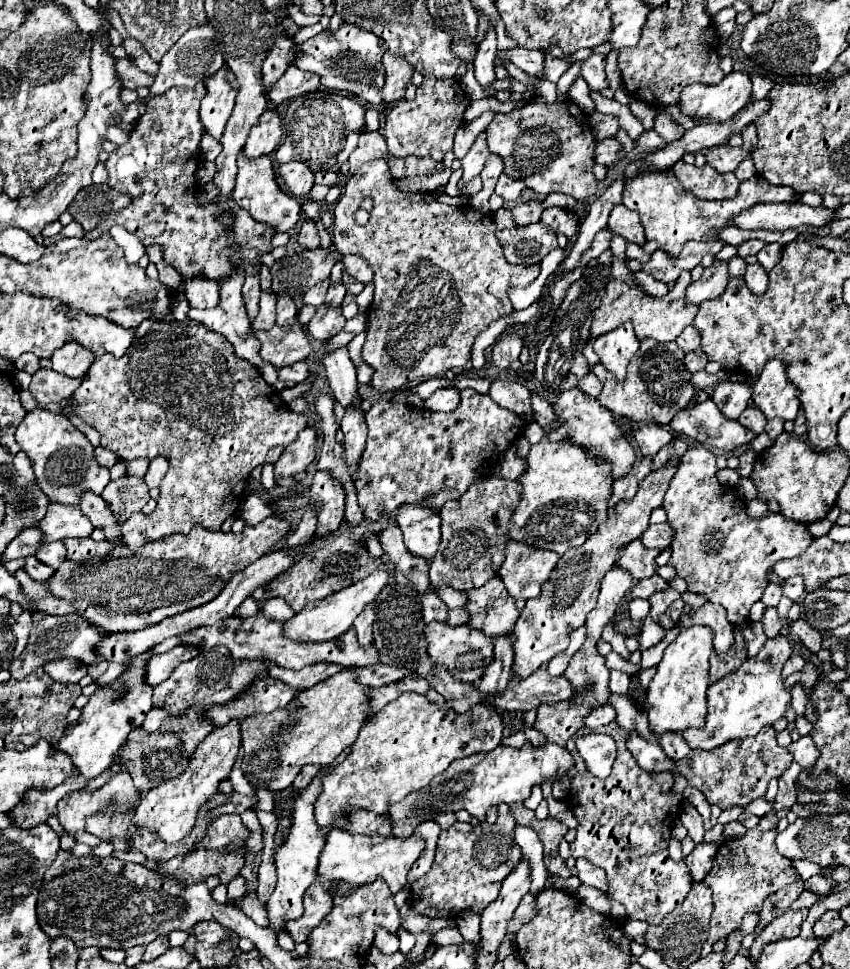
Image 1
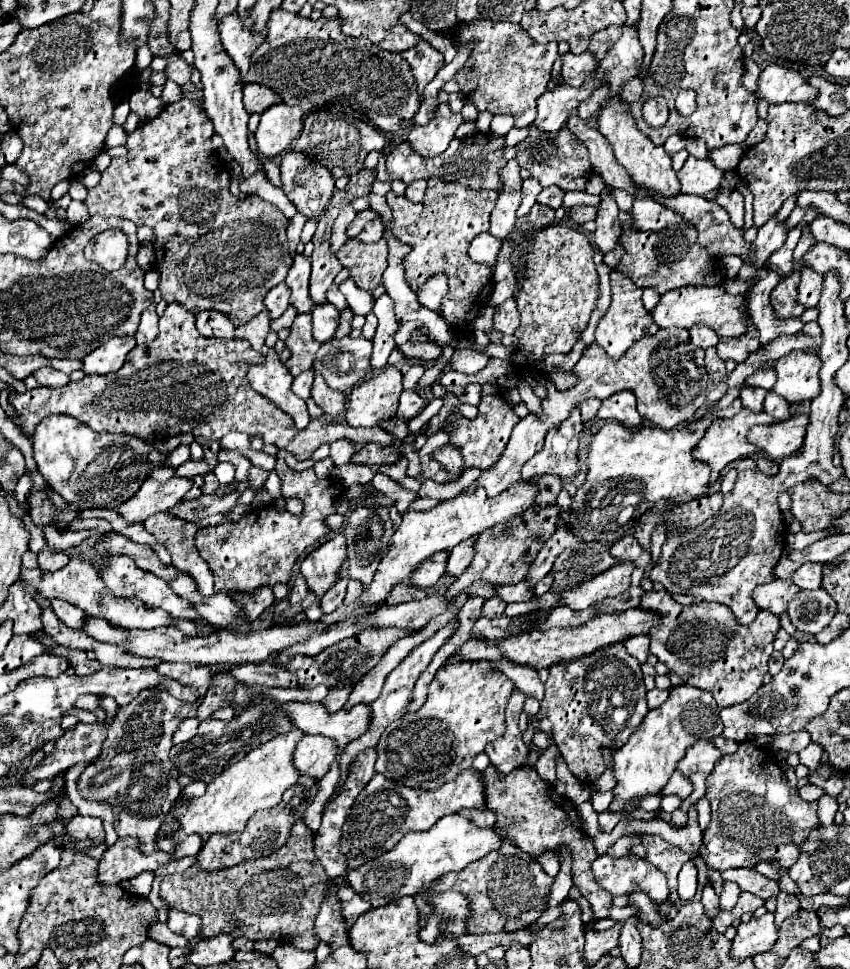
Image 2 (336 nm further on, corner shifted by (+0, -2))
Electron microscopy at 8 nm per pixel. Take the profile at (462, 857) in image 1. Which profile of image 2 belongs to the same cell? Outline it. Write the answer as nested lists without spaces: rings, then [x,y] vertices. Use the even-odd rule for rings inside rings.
[[[504,840],[500,850],[490,852],[486,858],[472,862],[468,868],[460,872],[450,872],[448,876],[442,876],[426,892],[416,894],[414,902],[420,910],[420,926],[422,926],[432,912],[432,908],[424,902],[424,898],[444,890],[458,890],[470,900],[470,906],[472,906],[472,918],[468,922],[470,934],[516,932],[532,926],[546,912],[552,884],[554,884],[554,878],[548,876],[532,856],[526,856],[526,852],[518,850],[516,844],[512,844],[510,840]]]

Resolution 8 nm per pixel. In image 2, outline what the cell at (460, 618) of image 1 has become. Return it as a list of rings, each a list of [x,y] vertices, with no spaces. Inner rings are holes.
[[[488,598],[486,604],[484,604],[484,608],[482,608],[482,616],[486,616],[486,618],[502,616],[504,608],[506,608],[504,600],[500,600],[500,598]]]

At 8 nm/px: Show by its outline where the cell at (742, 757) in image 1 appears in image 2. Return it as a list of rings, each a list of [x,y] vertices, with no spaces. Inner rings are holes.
[[[742,742],[738,752],[724,756],[714,772],[706,780],[706,798],[712,804],[712,820],[704,830],[700,856],[708,868],[724,872],[728,868],[756,868],[758,862],[778,860],[780,868],[788,870],[794,860],[798,860],[800,844],[806,840],[808,832],[820,828],[818,802],[806,802],[798,796],[798,790],[788,784],[782,768],[776,764],[772,752],[756,748],[752,742]]]

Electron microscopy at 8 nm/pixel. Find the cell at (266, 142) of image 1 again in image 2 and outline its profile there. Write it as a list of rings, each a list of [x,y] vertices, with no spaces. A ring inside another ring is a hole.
[[[274,104],[270,106],[256,130],[256,142],[264,156],[276,158],[288,150],[288,146],[300,136],[302,132],[302,108],[294,108],[288,104]]]

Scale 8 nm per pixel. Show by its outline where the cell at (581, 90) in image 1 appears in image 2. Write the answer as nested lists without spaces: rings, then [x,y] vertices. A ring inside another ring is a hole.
[[[582,52],[582,54],[564,54],[562,56],[562,78],[564,78],[564,84],[568,86],[582,86],[584,84],[584,78],[594,74],[598,68],[598,62],[594,60],[594,54],[592,52]]]

